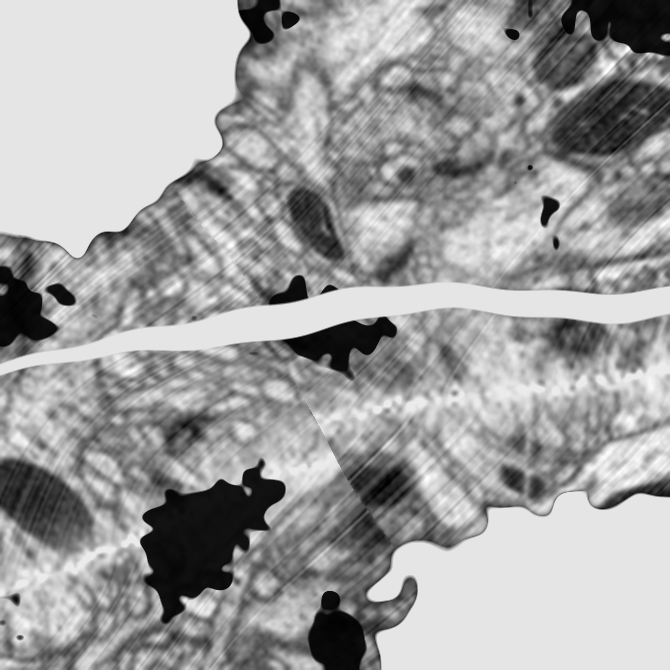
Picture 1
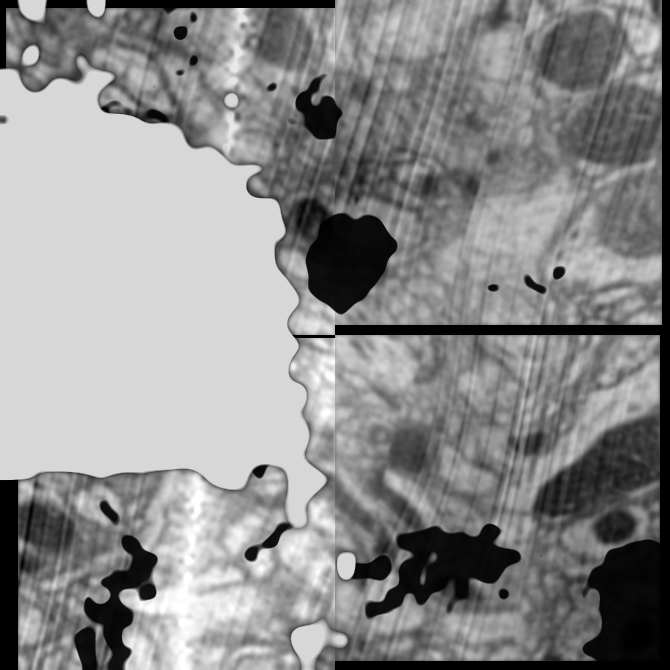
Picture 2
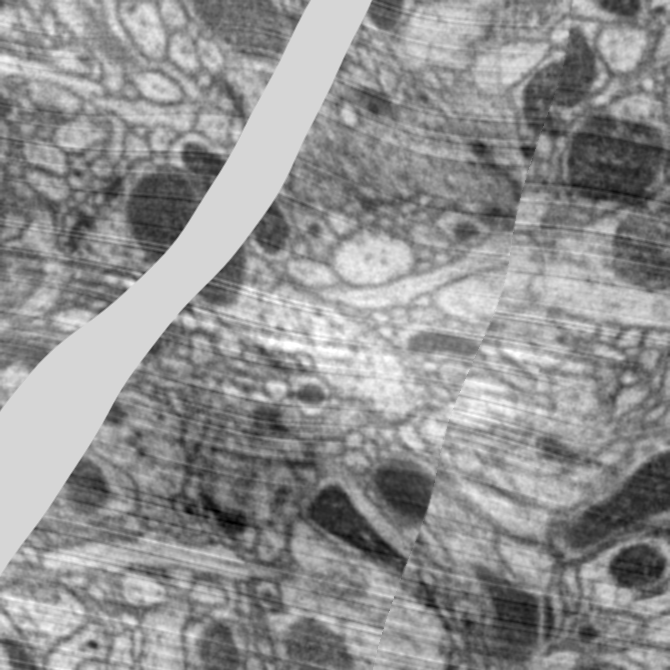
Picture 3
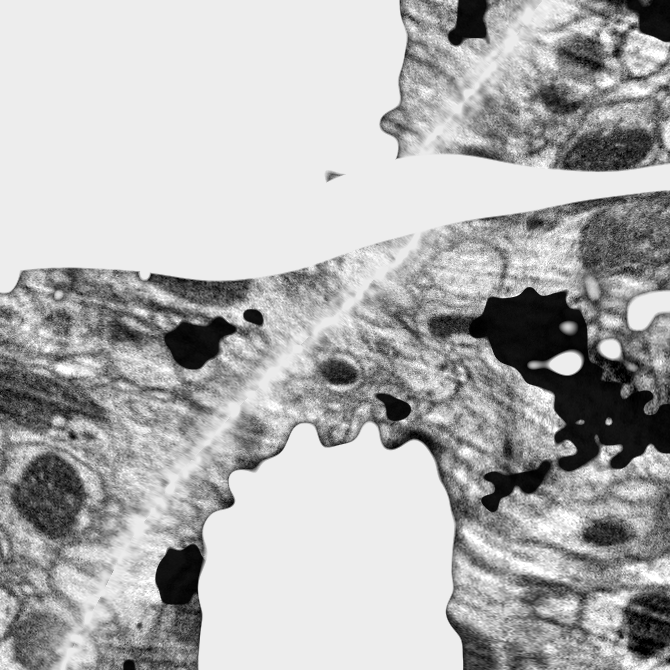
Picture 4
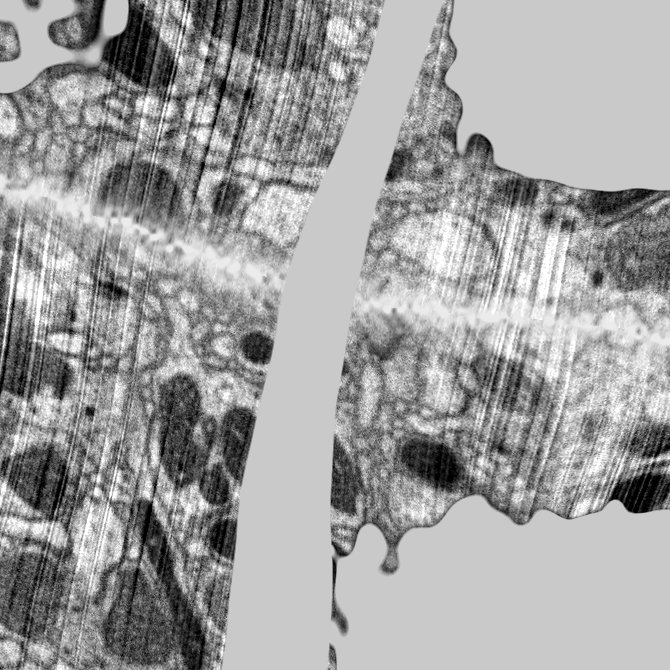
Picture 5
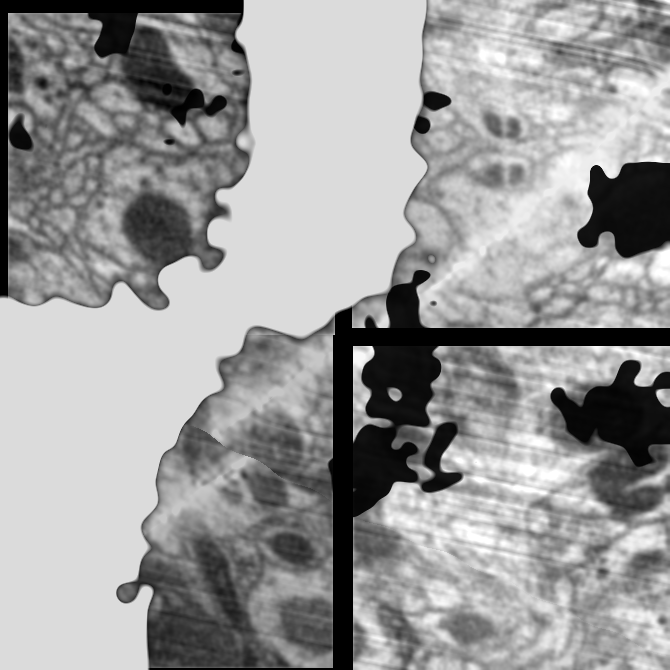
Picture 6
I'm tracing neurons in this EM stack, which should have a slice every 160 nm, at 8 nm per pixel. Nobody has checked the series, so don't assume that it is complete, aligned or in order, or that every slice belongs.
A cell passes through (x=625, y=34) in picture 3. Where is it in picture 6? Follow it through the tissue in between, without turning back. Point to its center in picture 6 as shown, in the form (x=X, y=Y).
(x=629, y=82)

